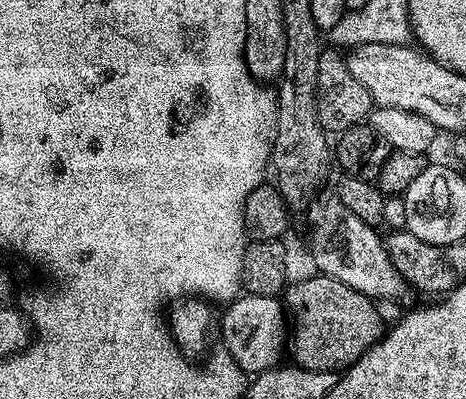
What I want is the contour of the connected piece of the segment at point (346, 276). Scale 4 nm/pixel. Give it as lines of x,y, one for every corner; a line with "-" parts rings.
318,197
310,202
311,210
307,213
307,225
311,228
307,233
307,245
311,248
312,263
319,268
316,270
380,302
401,300
409,292
409,286
397,267
393,267
384,238
375,234
378,233
376,226
357,219
338,197

